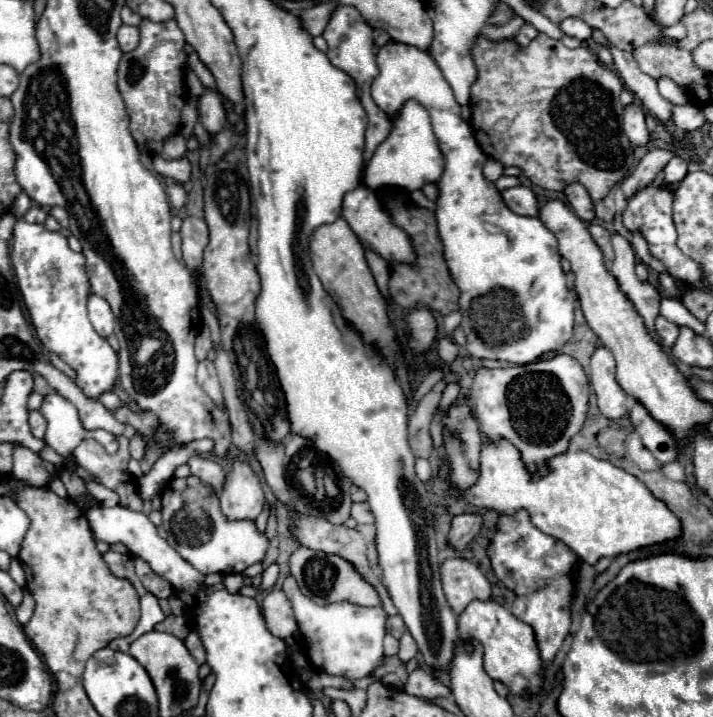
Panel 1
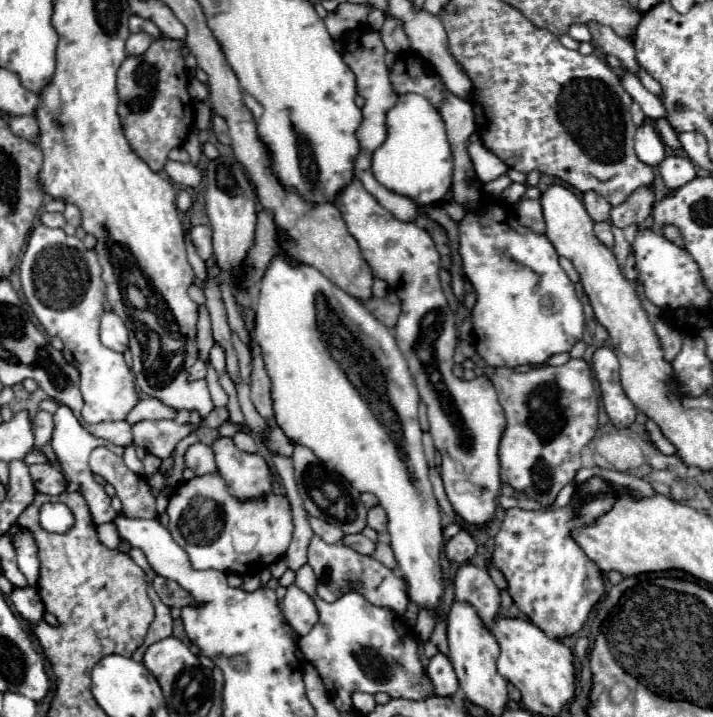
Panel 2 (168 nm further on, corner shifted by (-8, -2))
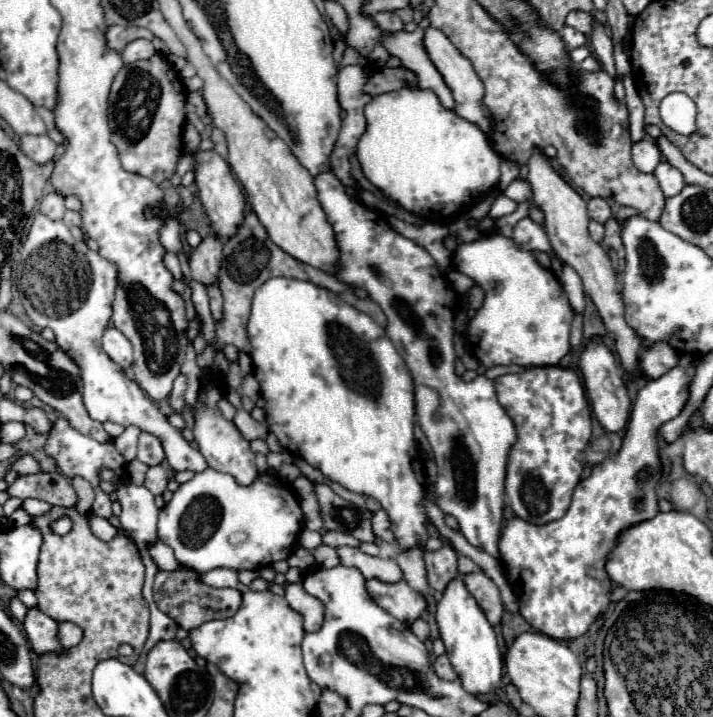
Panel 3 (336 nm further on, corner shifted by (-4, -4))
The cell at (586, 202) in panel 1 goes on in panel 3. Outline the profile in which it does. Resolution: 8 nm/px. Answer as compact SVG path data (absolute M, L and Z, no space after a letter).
M591 198L587 202L587 210L589 210L589 218L597 220L601 224L607 222L607 218L611 218L611 208L605 198Z

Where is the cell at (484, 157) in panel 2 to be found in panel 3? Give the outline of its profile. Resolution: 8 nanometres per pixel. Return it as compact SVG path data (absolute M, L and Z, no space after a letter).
M401 88L379 94L365 106L365 118L367 130L357 144L357 160L365 178L373 186L379 186L379 190L391 200L421 218L441 222L441 216L453 216L457 210L461 214L465 212L463 208L471 206L475 198L479 198L479 194L485 194L499 182L501 158L495 154L495 150L491 150L487 136L475 124L459 118L455 112L443 110L431 90Z

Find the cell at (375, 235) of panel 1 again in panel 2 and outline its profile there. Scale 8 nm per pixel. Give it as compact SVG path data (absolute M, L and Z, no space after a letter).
M357 178L339 192L335 198L335 206L339 208L349 234L357 240L363 260L367 262L373 278L381 278L389 284L389 288L401 300L401 314L395 326L395 340L409 364L411 374L415 374L415 384L419 390L421 400L429 410L429 434L433 436L435 448L439 450L443 464L441 464L441 478L445 484L445 494L453 506L453 510L463 518L469 526L483 526L495 518L497 510L497 496L501 492L501 476L499 476L499 440L505 428L503 408L497 402L497 392L487 376L479 376L475 380L461 380L453 374L453 352L455 352L455 316L449 310L447 298L439 284L439 252L435 242L431 240L429 232L419 228L415 222L401 222L391 216L377 200L359 184Z

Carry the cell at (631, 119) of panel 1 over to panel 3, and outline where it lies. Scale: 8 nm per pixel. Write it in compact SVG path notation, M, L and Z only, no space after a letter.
M645 138L645 140L633 144L633 164L641 172L647 172L647 174L653 172L659 162L661 162L661 150L655 140Z

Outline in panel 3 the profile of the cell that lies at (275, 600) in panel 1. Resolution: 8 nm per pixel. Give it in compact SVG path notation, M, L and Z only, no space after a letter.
M287 584L285 600L295 612L303 616L305 632L319 630L319 626L323 624L323 606L315 596L307 594L301 584Z

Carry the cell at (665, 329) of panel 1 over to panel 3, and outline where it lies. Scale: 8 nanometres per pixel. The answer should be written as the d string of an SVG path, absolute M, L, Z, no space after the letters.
M659 340L659 342L653 342L653 344L641 348L639 366L647 380L655 380L655 378L663 376L667 370L671 370L677 360L679 360L679 354L667 342Z

